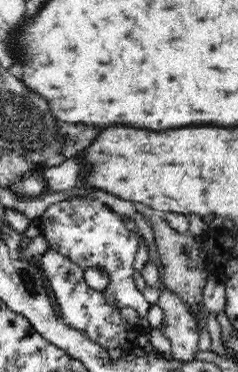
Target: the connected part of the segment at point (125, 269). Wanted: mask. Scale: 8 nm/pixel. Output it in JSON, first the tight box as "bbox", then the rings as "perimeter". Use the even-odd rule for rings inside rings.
{"bbox":[32,196,151,318],"perimeter":[[[73,196],[69,200],[61,201],[51,204],[43,216],[32,220],[47,239],[50,248],[72,260],[84,271],[91,266],[107,271],[109,285],[103,290],[106,301],[118,309],[134,308],[141,318],[147,318],[151,304],[144,299],[143,293],[136,288],[133,280],[133,262],[140,243],[137,232],[127,228],[124,219],[100,200]]]}

